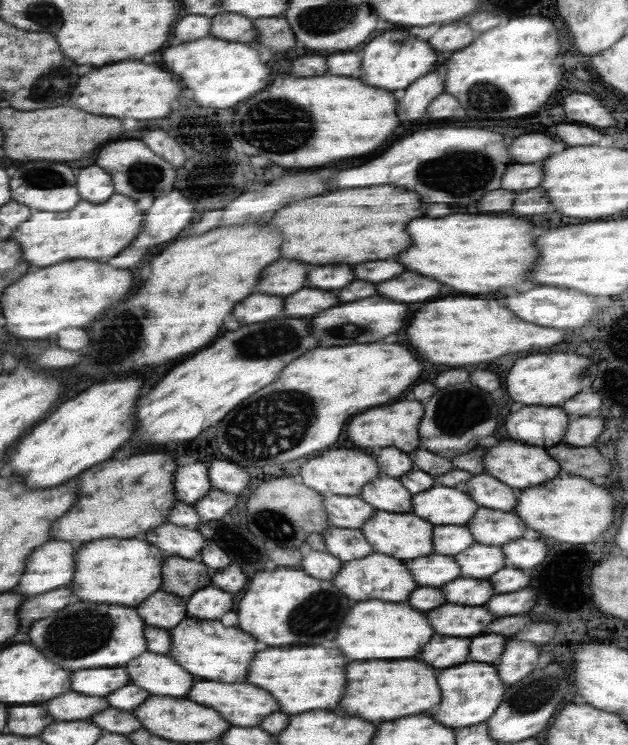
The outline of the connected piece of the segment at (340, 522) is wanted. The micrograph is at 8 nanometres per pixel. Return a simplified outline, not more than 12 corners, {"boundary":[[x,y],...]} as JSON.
{"boundary":[[326,496],[331,526],[361,529],[377,509],[356,496]]}

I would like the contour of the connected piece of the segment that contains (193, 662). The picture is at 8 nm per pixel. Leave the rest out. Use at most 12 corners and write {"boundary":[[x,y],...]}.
{"boundary":[[184,618],[174,660],[204,680],[244,682],[256,640],[218,620]]}

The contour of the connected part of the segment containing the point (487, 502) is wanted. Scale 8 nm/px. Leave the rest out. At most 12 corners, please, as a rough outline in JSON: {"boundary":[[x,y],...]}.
{"boundary":[[488,473],[459,488],[480,507],[513,512],[520,491]]}

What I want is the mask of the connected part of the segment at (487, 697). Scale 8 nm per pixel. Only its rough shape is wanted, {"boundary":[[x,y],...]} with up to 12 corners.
{"boundary":[[497,666],[440,670],[448,728],[486,723],[508,690]]}

